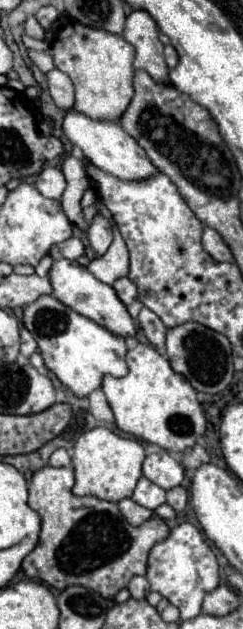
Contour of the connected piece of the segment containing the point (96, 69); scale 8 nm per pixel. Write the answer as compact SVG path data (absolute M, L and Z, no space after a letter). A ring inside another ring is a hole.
M67 22L57 32L51 48L55 68L65 72L75 86L73 108L95 120L119 120L133 98L133 46L129 46L121 34L105 34L105 30Z

